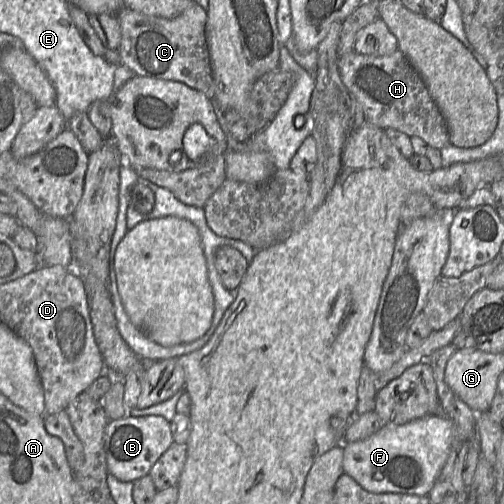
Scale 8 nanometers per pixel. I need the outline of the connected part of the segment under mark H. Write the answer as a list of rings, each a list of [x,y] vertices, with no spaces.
[[[398,49],[391,55],[374,57],[349,51],[339,58],[341,80],[363,109],[365,121],[381,128],[393,128],[409,137],[423,139],[427,146],[441,150],[448,144],[446,122],[426,85]]]

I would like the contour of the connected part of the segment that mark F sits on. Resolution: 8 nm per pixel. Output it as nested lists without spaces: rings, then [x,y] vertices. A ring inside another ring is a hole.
[[[432,414],[405,424],[382,425],[376,433],[364,440],[342,444],[344,473],[370,493],[428,495],[449,456],[453,432],[454,423],[445,415]]]

